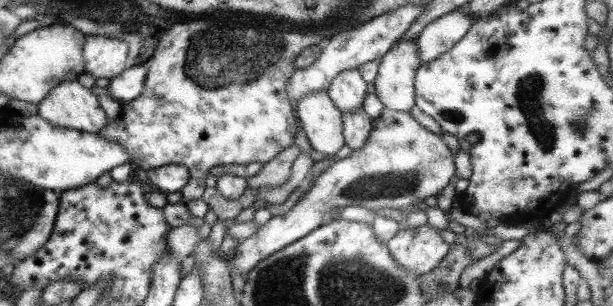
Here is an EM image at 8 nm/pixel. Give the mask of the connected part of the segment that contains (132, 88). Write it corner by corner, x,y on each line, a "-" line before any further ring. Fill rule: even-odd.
130,62
128,67
118,76
110,79
107,91
110,92
118,102
128,102
134,100
144,87
144,78
146,73
145,66
147,63

